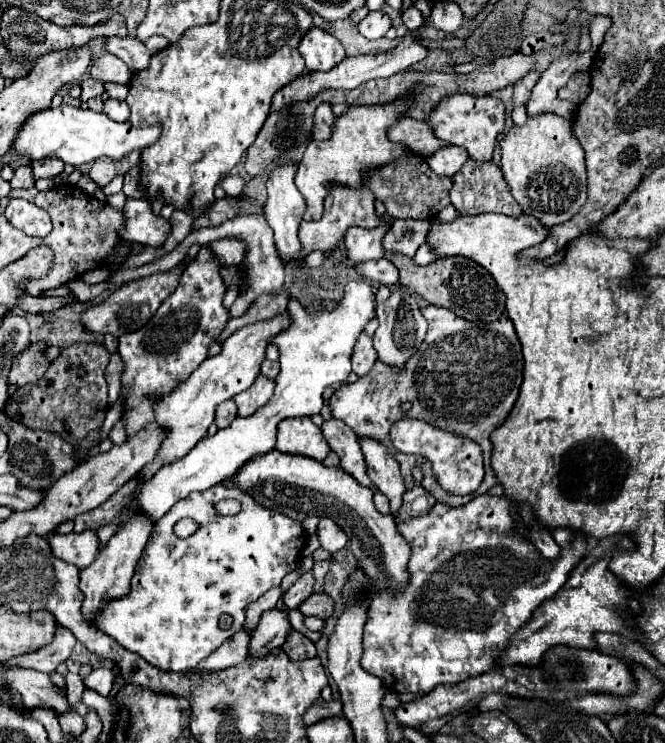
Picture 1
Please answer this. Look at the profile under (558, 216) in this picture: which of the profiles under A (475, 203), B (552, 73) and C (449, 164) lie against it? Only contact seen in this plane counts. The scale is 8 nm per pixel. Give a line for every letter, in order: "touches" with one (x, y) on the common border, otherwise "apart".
A: touches (509, 190)
B: touches (554, 114)
C: apart

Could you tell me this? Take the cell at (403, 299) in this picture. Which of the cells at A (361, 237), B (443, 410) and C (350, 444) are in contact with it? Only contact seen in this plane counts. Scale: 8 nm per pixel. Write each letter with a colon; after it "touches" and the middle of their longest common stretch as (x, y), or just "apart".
A: apart
B: touches (418, 347)
C: apart

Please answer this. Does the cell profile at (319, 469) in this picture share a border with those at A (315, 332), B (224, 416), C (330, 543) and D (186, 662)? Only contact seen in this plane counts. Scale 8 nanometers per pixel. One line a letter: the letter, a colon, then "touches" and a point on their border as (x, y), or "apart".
A: touches (245, 462)
B: apart
C: touches (338, 526)
D: touches (260, 504)

